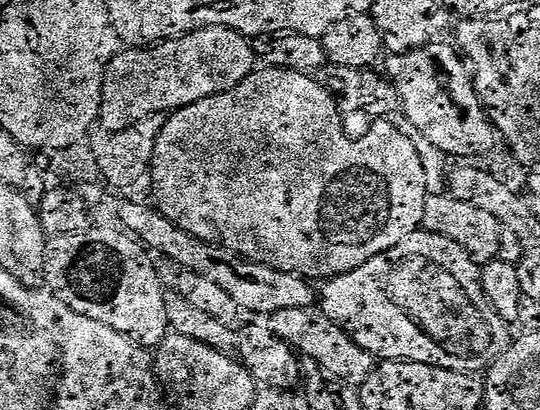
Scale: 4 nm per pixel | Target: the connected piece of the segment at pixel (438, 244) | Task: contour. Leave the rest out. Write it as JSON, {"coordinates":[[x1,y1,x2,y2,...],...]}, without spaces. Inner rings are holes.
{"coordinates":[[426,229,415,230,392,248,336,275,322,290,322,306,327,310,323,311,335,321,342,320,352,333,353,341,362,349,386,360,446,364,451,361,449,358,474,362,477,358,493,359,503,354,512,341,512,335,506,327,507,319,487,297,480,266,470,259,469,252,465,250,467,247,461,241,455,240,449,233,433,234]]}

